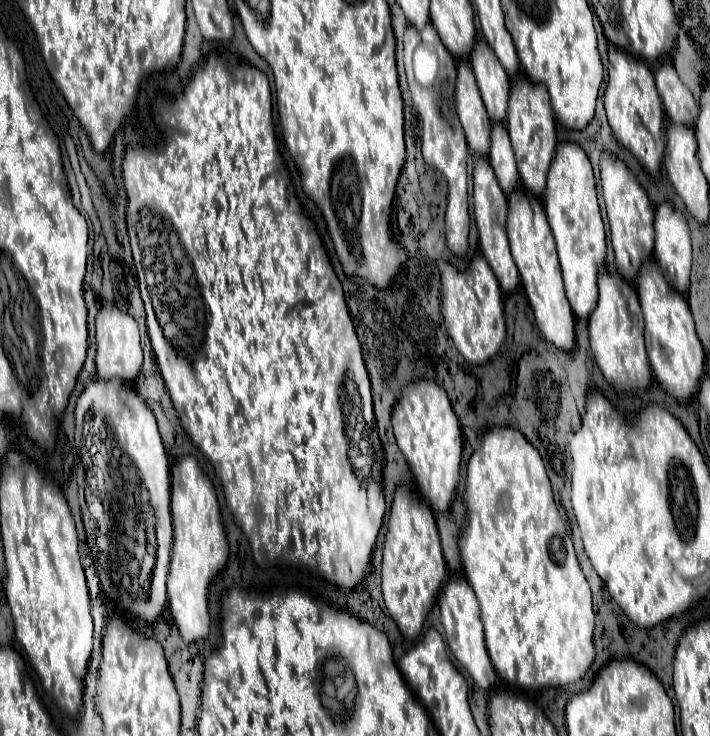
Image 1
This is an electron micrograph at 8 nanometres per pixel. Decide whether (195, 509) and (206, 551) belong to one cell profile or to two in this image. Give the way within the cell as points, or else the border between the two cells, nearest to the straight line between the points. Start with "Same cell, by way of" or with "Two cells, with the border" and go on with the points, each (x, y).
Same cell, by way of (198, 530)

